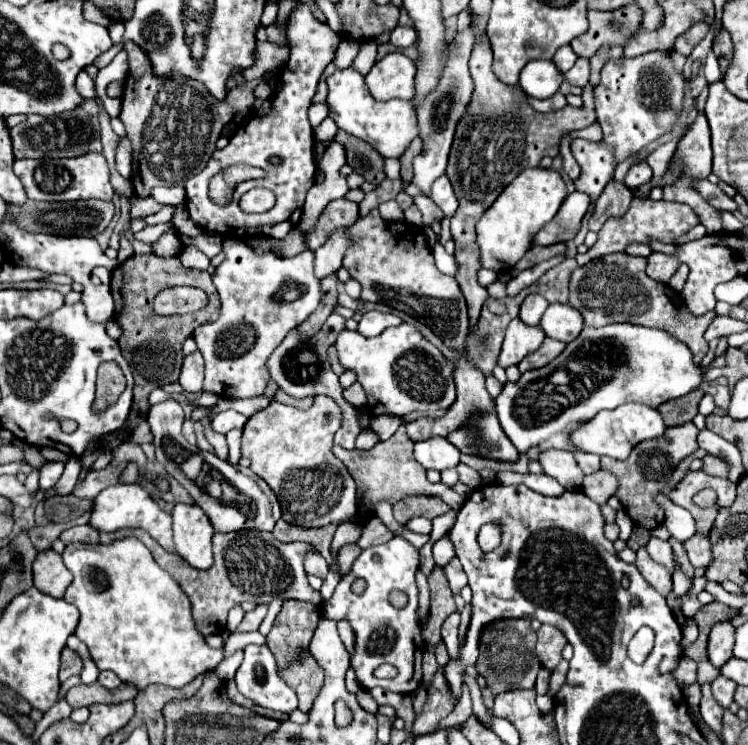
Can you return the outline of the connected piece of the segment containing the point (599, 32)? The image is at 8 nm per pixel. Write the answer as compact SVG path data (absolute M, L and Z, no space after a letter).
M637 2L613 12L589 12L589 30L571 42L581 58L591 58L601 46L625 46L641 30L641 8Z

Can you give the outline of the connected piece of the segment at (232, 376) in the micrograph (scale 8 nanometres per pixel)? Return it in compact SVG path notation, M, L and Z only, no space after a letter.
M225 238L222 242L222 251L223 254L225 254L225 260L215 268L215 274L213 274L213 284L217 286L217 292L219 292L219 298L221 298L219 318L217 318L215 322L209 322L209 324L199 326L199 328L193 332L193 336L195 336L195 340L197 340L197 348L199 348L199 352L201 352L203 358L205 358L205 382L203 382L203 390L205 390L205 392L213 392L213 394L217 394L217 396L221 396L221 398L231 398L231 400L233 400L233 398L255 398L255 396L261 396L261 394L263 394L267 382L271 380L271 378L269 378L269 372L267 372L267 366L265 366L269 354L281 344L281 340L287 336L289 330L297 328L297 326L299 326L309 314L313 314L313 310L317 310L317 306L319 306L321 286L319 286L319 280L313 276L313 258L315 258L315 256L313 256L311 252L302 252L297 254L297 256L293 256L293 258L279 258L279 256L275 256L271 251L263 252L263 254L255 254L249 246L240 239L235 238Z

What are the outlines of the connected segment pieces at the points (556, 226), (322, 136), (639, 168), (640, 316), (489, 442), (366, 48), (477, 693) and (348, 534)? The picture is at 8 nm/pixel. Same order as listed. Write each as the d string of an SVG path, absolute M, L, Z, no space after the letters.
M573 192L565 198L559 212L551 222L547 222L533 242L533 246L549 246L557 242L573 240L581 228L581 220L587 214L589 196L583 192Z
M327 117L321 124L319 128L315 128L315 138L318 141L325 141L325 140L333 140L336 136L338 131L338 127L336 123L330 117Z
M635 162L635 164L629 168L623 184L625 184L629 190L637 190L639 186L647 184L647 182L651 180L651 176L653 176L653 172L651 172L651 168L649 168L647 162Z
M623 252L607 254L603 258L591 260L589 264L573 270L571 274L569 306L581 312L585 326L599 328L607 324L631 322L647 328L665 330L691 350L695 364L701 364L703 356L707 354L707 342L703 334L717 314L715 312L707 312L705 316L689 314L681 294L671 290L665 284L647 278L645 266L647 266L647 258L633 258Z
M495 410L477 412L473 418L465 422L465 426L447 434L447 440L453 446L457 446L463 454L505 462L519 460L519 452L501 430Z
M369 40L369 42L363 42L363 44L361 44L359 54L357 54L357 58L353 60L351 68L355 68L357 72L361 72L363 76L367 76L367 72L373 68L375 60L377 60L377 44L375 44L373 40Z
M463 674L463 682L469 686L469 690L471 690L471 699L473 706L473 714L477 716L477 720L485 726L485 728L492 729L491 723L491 713L487 707L483 704L481 690L477 682L475 682L475 678L471 678L469 674Z
M343 522L337 532L335 532L335 538L333 538L333 550L339 554L339 550L345 546L345 544L355 544L357 540L361 538L361 526L353 524L353 522Z

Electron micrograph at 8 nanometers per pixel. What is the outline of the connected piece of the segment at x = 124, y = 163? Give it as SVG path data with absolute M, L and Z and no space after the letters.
M121 138L115 158L117 158L117 170L121 172L123 178L129 180L129 176L131 176L131 142L129 142L129 138Z

